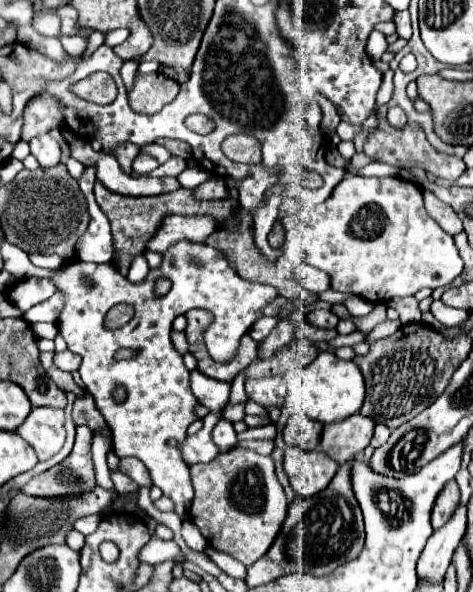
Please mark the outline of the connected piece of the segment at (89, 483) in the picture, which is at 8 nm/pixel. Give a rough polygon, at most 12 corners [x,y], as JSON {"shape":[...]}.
{"shape":[[89,427],[69,457],[33,477],[33,497],[77,497],[95,487]]}

